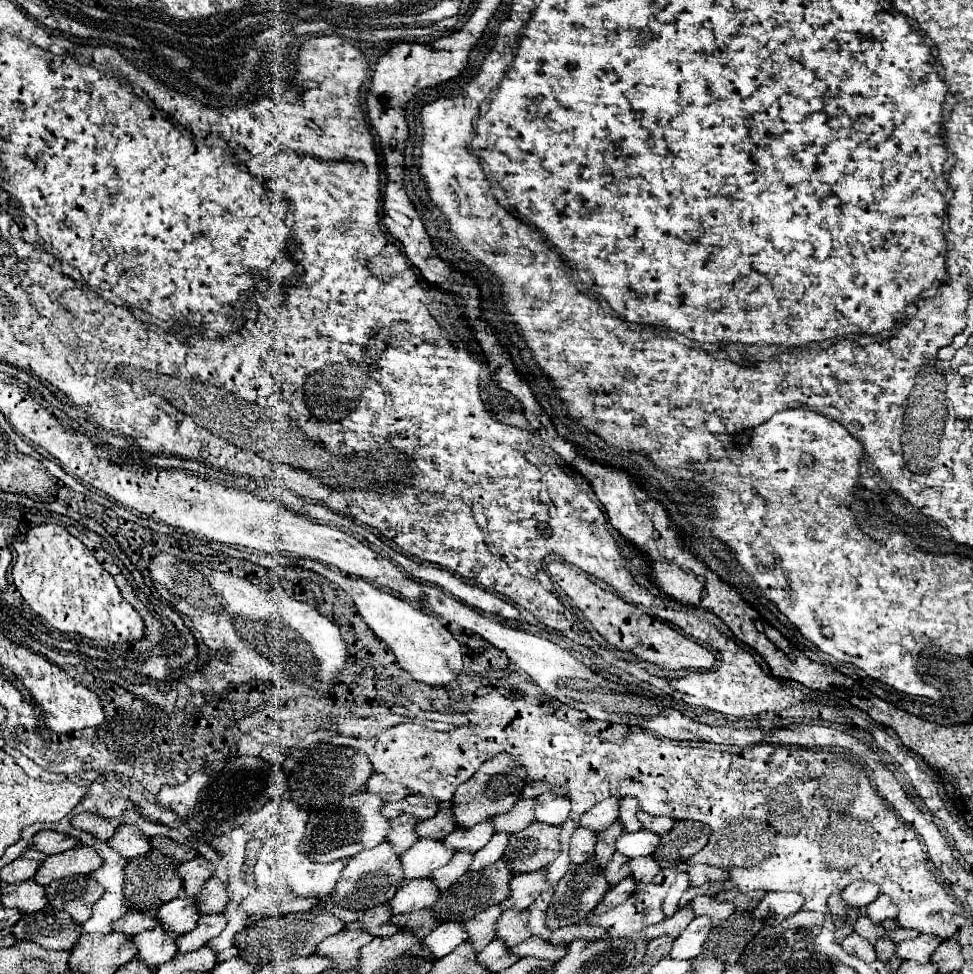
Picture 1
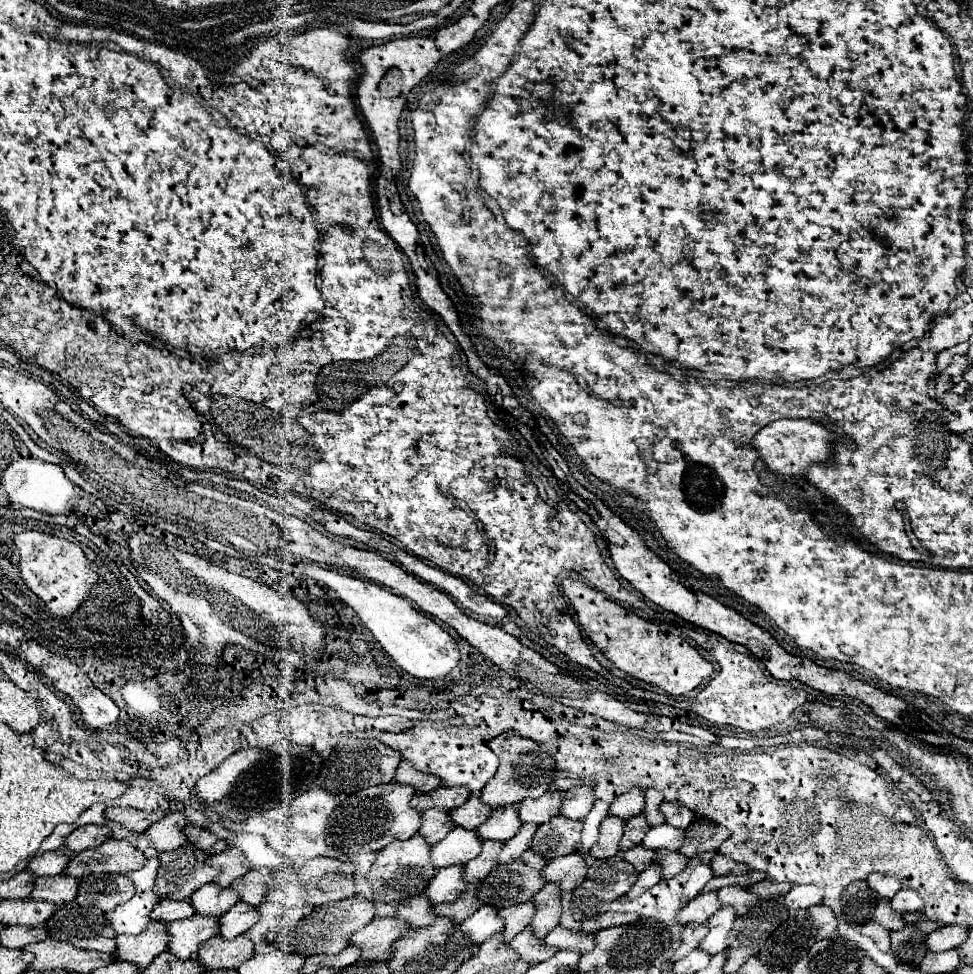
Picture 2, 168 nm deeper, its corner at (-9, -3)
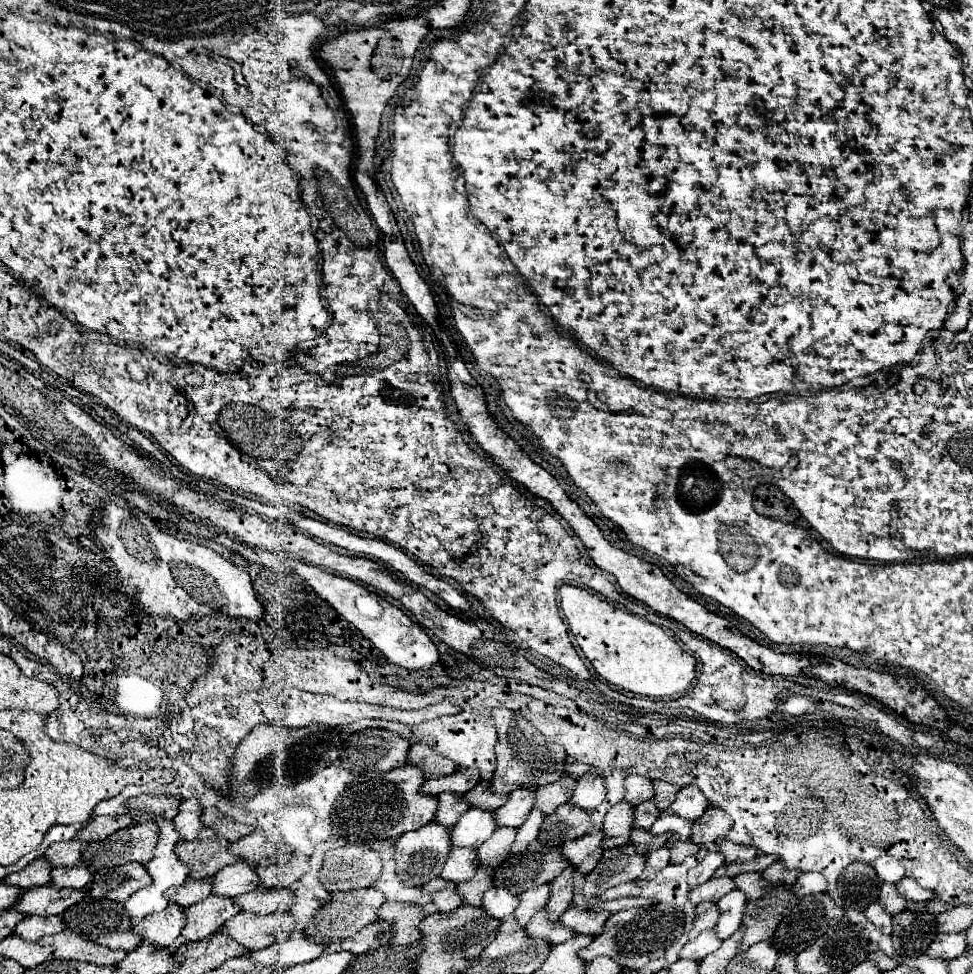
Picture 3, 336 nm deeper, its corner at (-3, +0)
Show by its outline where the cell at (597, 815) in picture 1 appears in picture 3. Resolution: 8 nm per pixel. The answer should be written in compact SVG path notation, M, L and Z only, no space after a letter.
M629 775L625 779L625 797L623 797L623 801L627 801L631 807L639 805L641 801L647 801L651 795L653 795L651 779L641 777L641 775Z

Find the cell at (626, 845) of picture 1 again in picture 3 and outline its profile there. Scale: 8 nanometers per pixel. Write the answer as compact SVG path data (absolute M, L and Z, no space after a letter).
M665 811L665 813L661 813L657 817L657 821L653 823L653 827L649 831L651 831L651 835L661 835L661 833L679 835L681 841L687 841L689 839L689 833L691 833L691 825L693 825L693 821L681 819L677 815Z

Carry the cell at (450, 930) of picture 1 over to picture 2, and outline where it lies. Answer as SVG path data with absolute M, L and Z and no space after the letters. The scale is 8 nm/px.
M485 904L461 924L461 930L473 944L481 944L495 932L501 932L503 924L505 924L505 920L497 914L497 908Z

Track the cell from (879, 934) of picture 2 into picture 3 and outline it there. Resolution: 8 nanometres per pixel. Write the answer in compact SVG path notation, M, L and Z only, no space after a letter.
M871 903L871 905L865 909L865 917L867 917L883 935L891 935L891 915L887 915L879 903Z

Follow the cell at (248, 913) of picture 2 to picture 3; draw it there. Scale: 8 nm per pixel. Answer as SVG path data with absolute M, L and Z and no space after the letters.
M255 889L245 895L235 897L235 903L241 911L247 913L259 913L267 915L273 911L287 911L293 903L293 891L291 889Z

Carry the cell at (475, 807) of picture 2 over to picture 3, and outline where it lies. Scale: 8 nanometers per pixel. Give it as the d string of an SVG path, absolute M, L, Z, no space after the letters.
M479 781L479 785L475 789L471 789L463 795L463 801L467 801L471 807L489 809L489 811L499 809L507 799L509 799L509 795L489 793L489 783L487 781Z

